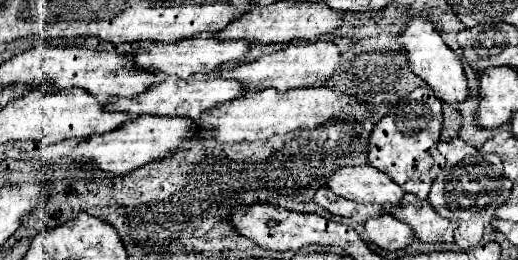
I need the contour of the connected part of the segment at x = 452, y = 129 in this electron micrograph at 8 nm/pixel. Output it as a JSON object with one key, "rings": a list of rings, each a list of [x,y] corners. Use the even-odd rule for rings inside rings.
{"rings":[[[443,106],[443,116],[445,116],[445,122],[443,122],[441,140],[457,138],[459,130],[461,130],[461,120],[463,120],[461,114],[459,114],[459,110],[453,110],[451,106]]]}

